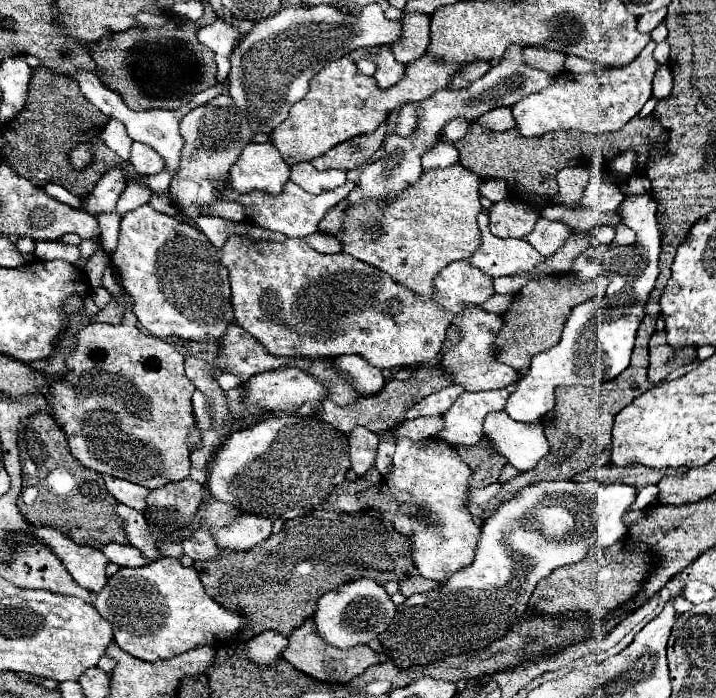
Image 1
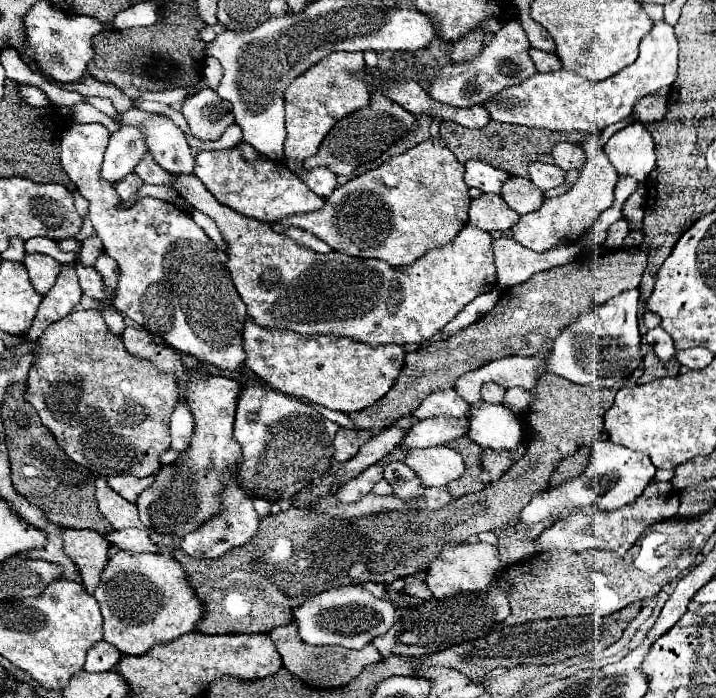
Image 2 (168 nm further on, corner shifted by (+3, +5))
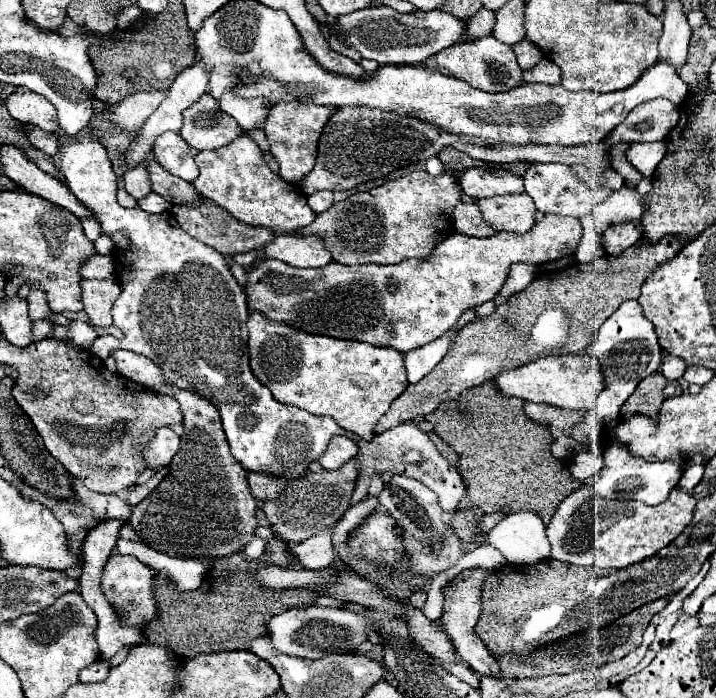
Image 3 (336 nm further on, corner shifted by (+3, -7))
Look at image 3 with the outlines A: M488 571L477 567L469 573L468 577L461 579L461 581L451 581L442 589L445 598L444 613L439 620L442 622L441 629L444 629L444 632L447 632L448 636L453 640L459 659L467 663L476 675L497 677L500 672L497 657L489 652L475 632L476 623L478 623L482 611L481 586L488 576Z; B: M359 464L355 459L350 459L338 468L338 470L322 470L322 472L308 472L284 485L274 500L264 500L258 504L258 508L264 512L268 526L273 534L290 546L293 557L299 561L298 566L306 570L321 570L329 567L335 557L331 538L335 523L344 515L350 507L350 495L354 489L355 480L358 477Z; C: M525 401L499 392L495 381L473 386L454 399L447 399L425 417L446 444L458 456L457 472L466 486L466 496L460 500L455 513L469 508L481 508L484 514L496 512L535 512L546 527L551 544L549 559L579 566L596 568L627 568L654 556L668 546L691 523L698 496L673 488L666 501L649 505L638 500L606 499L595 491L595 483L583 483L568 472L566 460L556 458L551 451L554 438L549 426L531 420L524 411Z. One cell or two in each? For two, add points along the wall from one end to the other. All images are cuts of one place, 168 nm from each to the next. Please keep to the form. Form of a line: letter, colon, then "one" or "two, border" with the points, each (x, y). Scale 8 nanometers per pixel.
A: one
B: two, border (334, 525), (330, 525), (326, 529), (322, 529), (299, 543), (290, 546)
C: two, border (583, 483), (557, 505), (557, 508), (545, 525)

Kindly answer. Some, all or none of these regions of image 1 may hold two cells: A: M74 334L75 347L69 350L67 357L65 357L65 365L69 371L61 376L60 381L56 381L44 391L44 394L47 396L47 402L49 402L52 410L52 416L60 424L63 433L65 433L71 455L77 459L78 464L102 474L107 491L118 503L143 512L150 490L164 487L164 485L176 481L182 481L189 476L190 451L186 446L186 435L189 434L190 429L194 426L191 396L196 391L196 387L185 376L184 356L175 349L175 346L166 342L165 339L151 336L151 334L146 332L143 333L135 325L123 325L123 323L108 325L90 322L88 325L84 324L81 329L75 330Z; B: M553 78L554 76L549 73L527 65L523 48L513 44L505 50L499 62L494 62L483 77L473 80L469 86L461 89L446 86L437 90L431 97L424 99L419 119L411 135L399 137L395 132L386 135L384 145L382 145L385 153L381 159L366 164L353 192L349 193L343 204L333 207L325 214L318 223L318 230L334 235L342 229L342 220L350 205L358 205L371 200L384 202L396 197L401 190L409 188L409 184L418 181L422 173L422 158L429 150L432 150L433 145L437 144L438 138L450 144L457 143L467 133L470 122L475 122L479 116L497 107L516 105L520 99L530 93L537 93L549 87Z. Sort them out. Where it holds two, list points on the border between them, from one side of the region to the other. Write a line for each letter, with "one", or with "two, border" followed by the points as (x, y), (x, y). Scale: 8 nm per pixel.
A: two, border (102, 474), (124, 478), (150, 489)
B: two, border (470, 121), (463, 115), (456, 116), (442, 129), (440, 137)

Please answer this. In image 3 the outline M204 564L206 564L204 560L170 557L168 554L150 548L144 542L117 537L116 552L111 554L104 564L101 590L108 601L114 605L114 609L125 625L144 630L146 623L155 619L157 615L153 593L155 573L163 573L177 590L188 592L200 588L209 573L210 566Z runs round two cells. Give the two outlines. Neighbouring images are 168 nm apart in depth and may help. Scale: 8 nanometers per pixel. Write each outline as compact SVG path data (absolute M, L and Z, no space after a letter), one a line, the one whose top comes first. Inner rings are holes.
M117 537L116 552L122 555L136 556L153 572L163 573L168 582L181 592L200 588L210 569L210 566L204 566L206 564L204 560L170 557L168 554L150 548L144 542L125 540L121 537Z
M117 552L111 554L104 564L101 579L101 590L104 596L114 605L114 609L125 625L144 630L146 623L155 619L157 615L153 593L155 572L147 568L146 564L142 564L136 556L122 555Z

